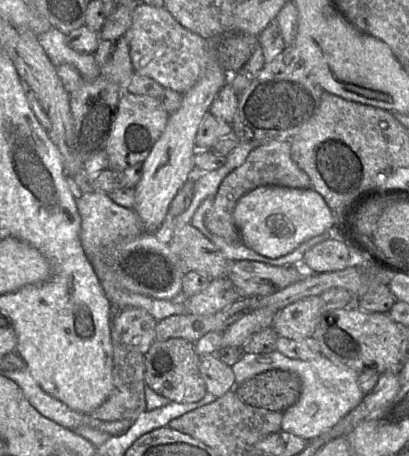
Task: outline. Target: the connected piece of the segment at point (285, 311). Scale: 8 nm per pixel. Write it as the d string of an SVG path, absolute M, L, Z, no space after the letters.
M312 296L277 311L271 327L278 336L301 340L312 336L322 315L320 296Z

